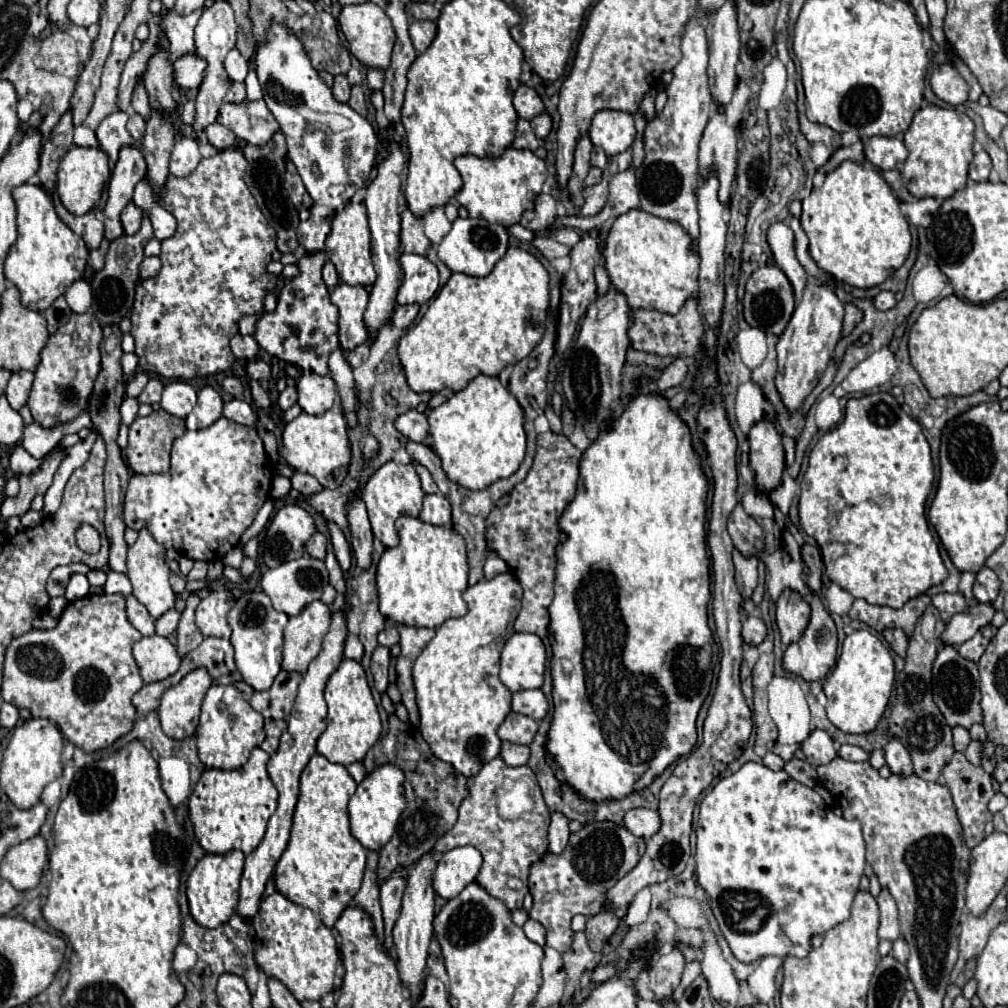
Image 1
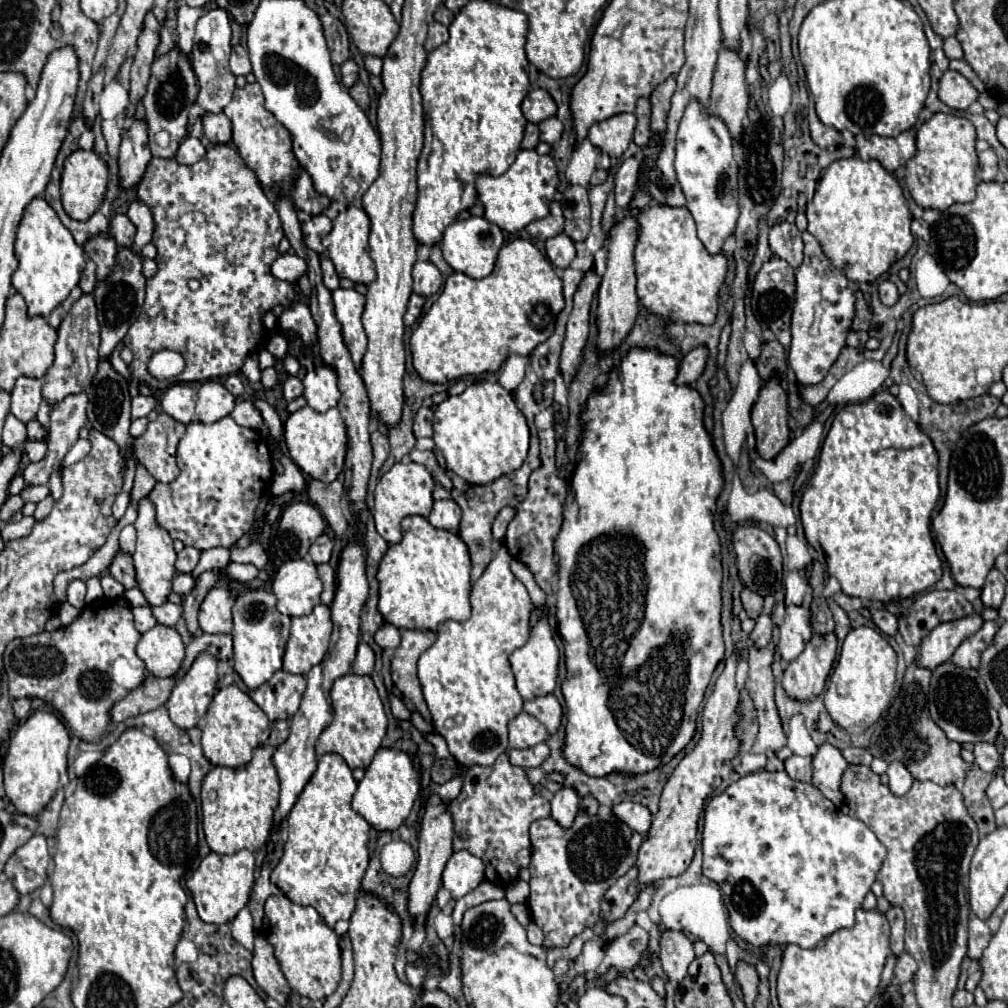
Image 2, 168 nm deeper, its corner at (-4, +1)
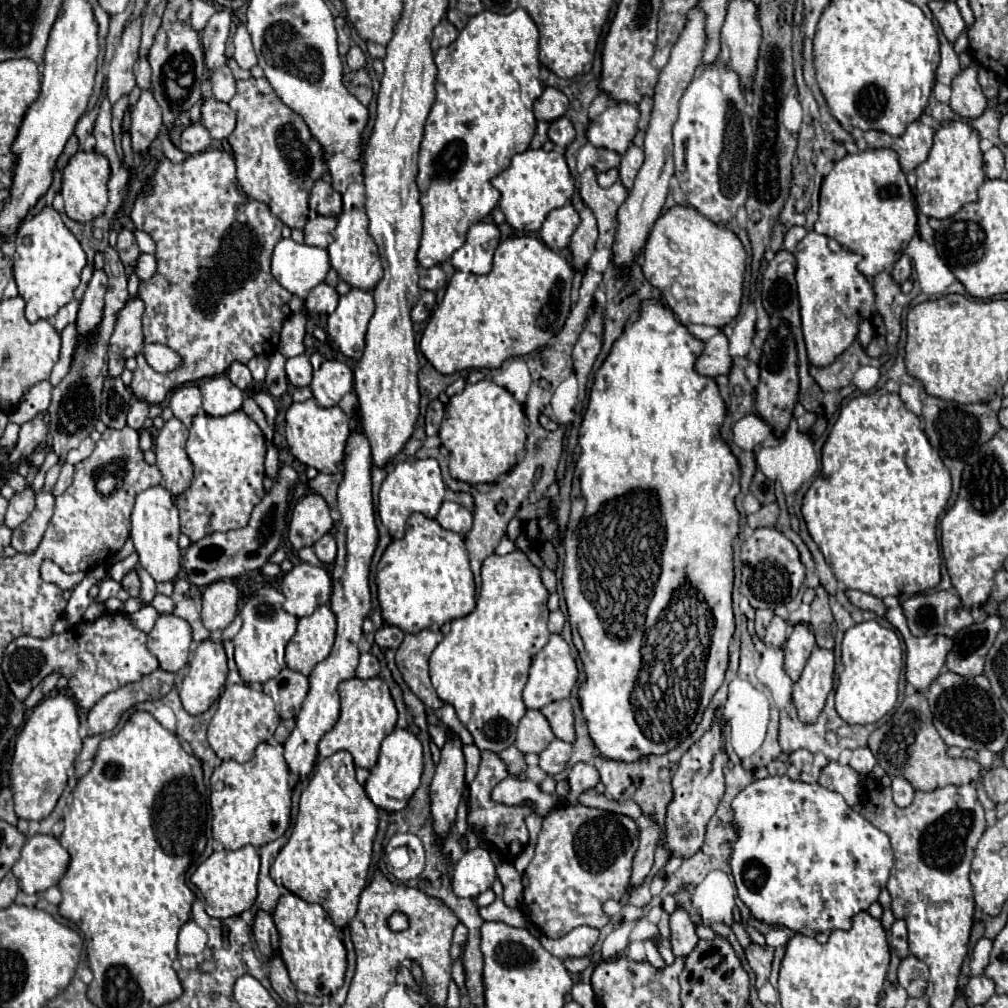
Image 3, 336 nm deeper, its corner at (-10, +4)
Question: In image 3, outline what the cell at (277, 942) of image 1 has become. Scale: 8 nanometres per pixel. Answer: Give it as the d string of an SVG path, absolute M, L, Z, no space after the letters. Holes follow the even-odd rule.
M286 892L272 916L280 934L280 954L284 958L294 988L298 992L314 996L328 996L336 992L344 982L346 948L340 940L340 932L332 924L330 916L324 912L324 908L320 904L304 902L296 894Z

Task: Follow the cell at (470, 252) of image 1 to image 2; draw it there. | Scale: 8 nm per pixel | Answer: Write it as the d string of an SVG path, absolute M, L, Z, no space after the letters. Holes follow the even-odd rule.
M468 217L468 219L458 219L446 227L442 237L442 255L454 271L460 271L474 279L482 279L492 273L502 245L504 245L504 235L498 225L488 223L484 217Z

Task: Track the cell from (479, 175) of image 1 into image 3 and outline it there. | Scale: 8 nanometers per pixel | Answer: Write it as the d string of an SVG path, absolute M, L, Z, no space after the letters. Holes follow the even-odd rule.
M526 150L512 158L510 168L492 180L492 186L502 192L500 210L506 214L506 222L524 232L538 232L548 212L570 202L574 194L574 178L568 170L564 154L558 150Z

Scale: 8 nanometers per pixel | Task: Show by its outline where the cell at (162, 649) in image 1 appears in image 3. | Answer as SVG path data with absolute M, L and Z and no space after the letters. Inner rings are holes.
M162 614L148 634L148 650L158 658L160 668L166 672L176 672L188 664L190 642L190 624L174 614Z

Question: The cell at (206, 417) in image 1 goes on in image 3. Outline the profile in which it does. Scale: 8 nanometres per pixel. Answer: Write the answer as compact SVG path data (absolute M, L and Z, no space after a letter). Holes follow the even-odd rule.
M226 376L208 378L202 386L202 404L210 416L226 416L242 408L242 390Z

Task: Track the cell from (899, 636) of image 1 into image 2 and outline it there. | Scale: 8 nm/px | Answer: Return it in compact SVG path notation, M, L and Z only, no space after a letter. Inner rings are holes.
M870 607L870 609L872 609L872 621L874 621L874 625L882 633L894 637L898 633L898 617L894 617L892 613L888 613L888 611L880 609L880 607Z

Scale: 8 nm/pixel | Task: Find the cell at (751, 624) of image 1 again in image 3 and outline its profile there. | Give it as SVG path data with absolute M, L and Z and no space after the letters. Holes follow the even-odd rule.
M774 616L772 622L770 622L770 626L766 628L764 644L770 646L770 648L780 648L780 646L784 646L786 638L788 638L788 626L786 626L786 622L782 618Z

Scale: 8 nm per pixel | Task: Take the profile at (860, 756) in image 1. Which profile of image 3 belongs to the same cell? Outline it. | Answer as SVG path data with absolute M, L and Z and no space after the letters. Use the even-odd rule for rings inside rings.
M858 748L852 752L852 760L850 760L850 766L858 772L858 774L868 774L872 772L876 764L876 758L874 754L868 750L868 748Z

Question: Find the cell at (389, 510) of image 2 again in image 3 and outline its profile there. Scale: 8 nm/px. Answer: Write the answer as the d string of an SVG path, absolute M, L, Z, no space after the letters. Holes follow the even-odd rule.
M436 458L404 460L404 462L398 462L396 466L392 466L386 480L382 482L378 514L380 514L382 524L390 532L390 536L402 538L408 516L414 514L414 512L420 512L428 518L436 518L440 504L444 502L444 496L446 496L446 488L444 488L440 466L436 462Z

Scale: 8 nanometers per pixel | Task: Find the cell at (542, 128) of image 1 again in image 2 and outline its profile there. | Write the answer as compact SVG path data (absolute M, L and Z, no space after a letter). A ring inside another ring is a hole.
M556 117L544 119L542 123L538 123L538 127L540 127L540 141L544 141L544 143L558 141L560 135L562 135L562 129L564 129L562 123Z

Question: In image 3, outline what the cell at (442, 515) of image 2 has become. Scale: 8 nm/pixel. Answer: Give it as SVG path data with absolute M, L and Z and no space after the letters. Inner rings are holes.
M442 502L436 520L442 528L452 530L462 536L466 536L472 528L472 512L464 506L460 506L458 502Z

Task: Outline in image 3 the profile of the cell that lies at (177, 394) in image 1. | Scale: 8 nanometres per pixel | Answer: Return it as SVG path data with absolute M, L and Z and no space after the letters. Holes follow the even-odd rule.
M180 386L172 392L170 408L178 420L182 420L186 426L192 424L192 418L200 412L202 400L198 386Z

